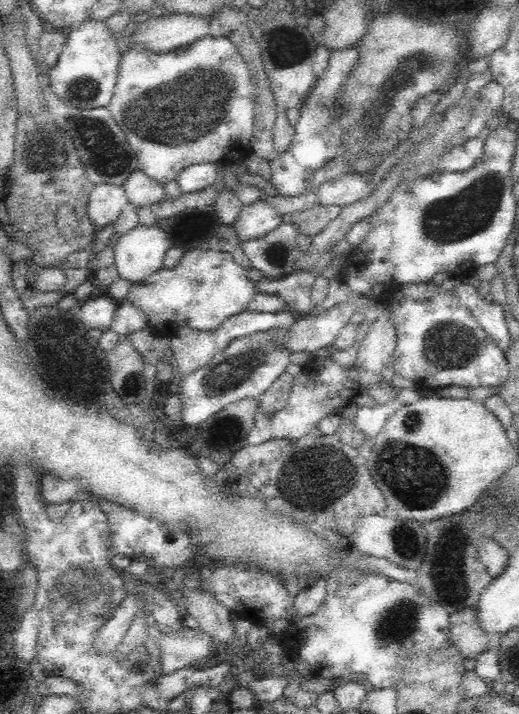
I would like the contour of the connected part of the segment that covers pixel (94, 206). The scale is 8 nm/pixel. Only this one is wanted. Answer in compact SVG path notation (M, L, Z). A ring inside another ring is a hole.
M100 184L90 194L88 216L98 228L104 228L108 224L114 224L120 218L126 204L128 204L128 198L126 198L124 186Z

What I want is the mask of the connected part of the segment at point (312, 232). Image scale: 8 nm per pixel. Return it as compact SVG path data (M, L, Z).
M312 206L308 210L302 212L294 212L292 216L292 224L294 228L298 228L298 232L302 236L318 236L330 222L334 222L334 218L338 218L338 214L342 212L340 206Z

